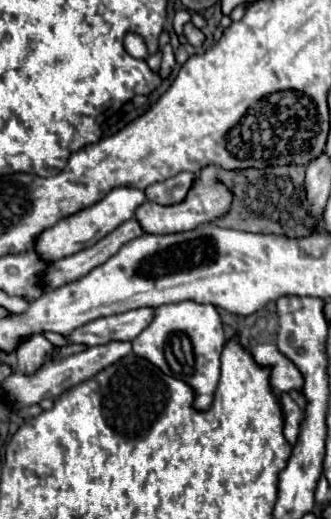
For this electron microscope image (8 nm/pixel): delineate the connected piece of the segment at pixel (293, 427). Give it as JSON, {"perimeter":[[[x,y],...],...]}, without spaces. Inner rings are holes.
{"perimeter":[[[279,394],[279,402],[283,412],[283,436],[289,444],[295,444],[299,436],[299,424],[303,420],[303,410],[293,402],[289,394]]]}

